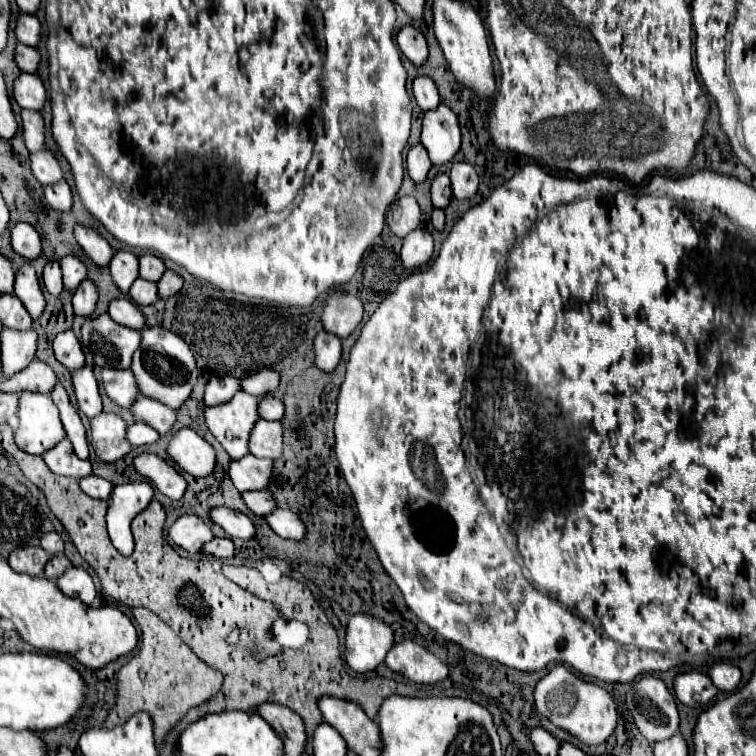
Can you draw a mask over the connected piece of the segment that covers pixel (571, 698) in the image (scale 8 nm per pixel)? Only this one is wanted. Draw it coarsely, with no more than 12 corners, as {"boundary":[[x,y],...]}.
{"boundary":[[562,663],[534,689],[538,711],[588,745],[612,735],[616,703]]}

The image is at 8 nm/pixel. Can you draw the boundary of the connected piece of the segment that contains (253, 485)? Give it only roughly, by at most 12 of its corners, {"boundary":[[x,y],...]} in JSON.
{"boundary":[[246,455],[228,475],[240,493],[272,483],[274,461]]}

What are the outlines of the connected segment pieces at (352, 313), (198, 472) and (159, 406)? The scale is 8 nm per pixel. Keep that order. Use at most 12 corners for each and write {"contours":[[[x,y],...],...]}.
{"contours":[[[334,291],[324,307],[326,331],[344,339],[358,327],[364,305]],[[188,427],[172,437],[168,453],[184,471],[206,477],[216,449]],[[146,399],[134,401],[136,419],[150,423],[160,435],[168,435],[178,411]]]}

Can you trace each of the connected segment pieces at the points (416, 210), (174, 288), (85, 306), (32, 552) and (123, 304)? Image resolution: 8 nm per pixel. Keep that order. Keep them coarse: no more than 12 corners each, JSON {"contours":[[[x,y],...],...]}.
{"contours":[[[406,195],[386,213],[390,231],[406,237],[418,229],[422,213],[416,199]],[[166,271],[158,281],[162,299],[178,293],[184,285],[178,273]],[[90,279],[74,291],[76,315],[90,317],[98,303],[98,289]],[[18,547],[8,563],[32,577],[44,575],[48,563],[42,547]],[[120,297],[108,307],[110,317],[130,329],[146,329],[146,317]]]}

